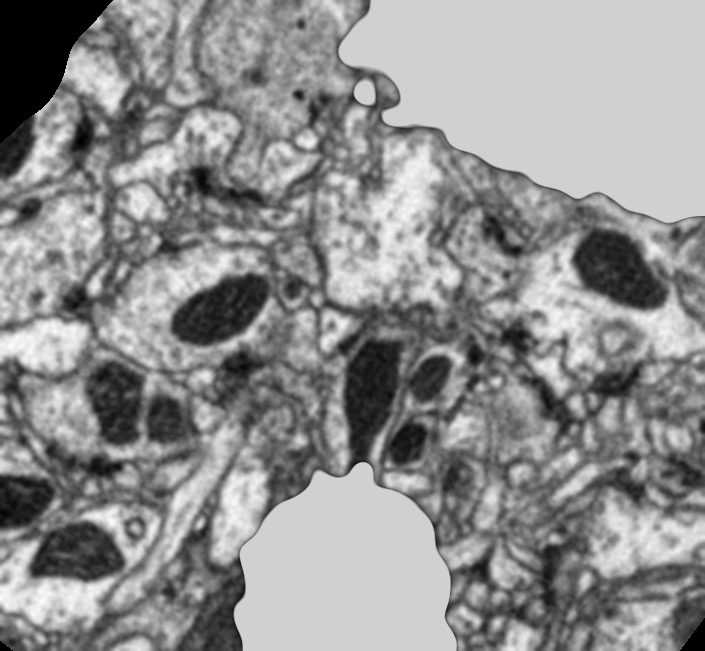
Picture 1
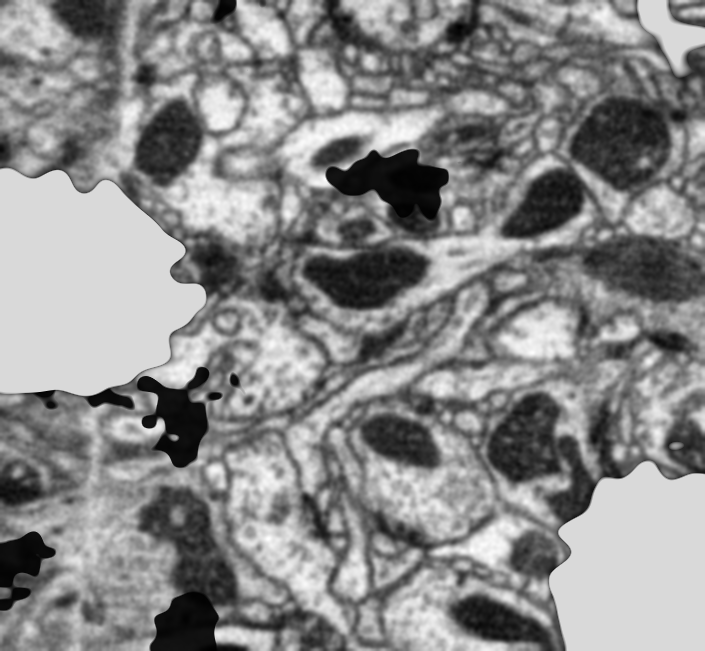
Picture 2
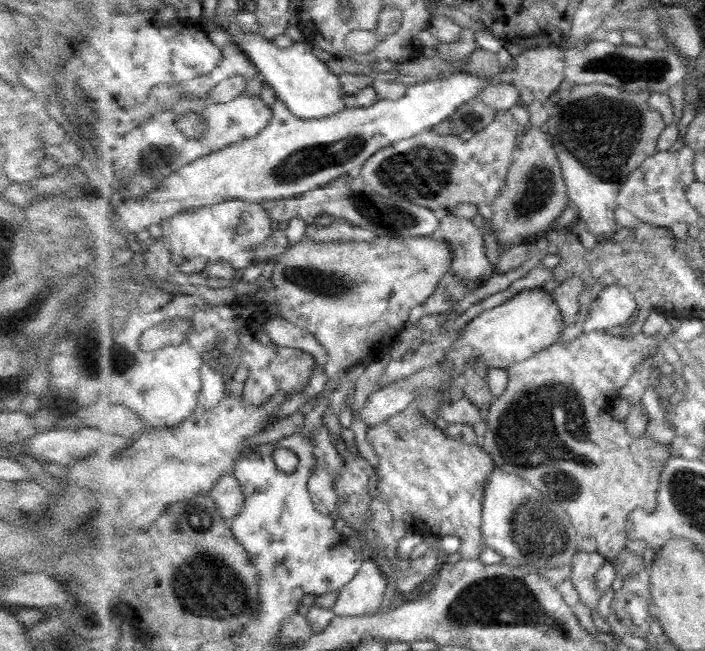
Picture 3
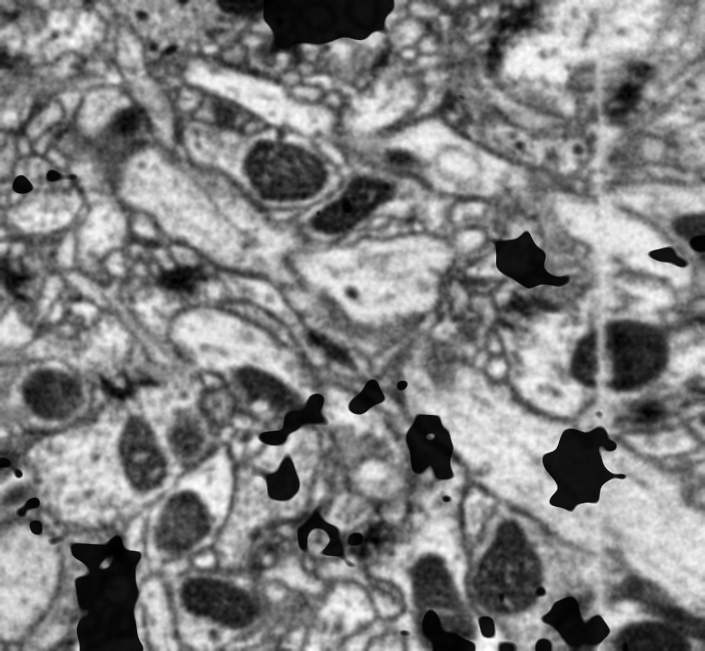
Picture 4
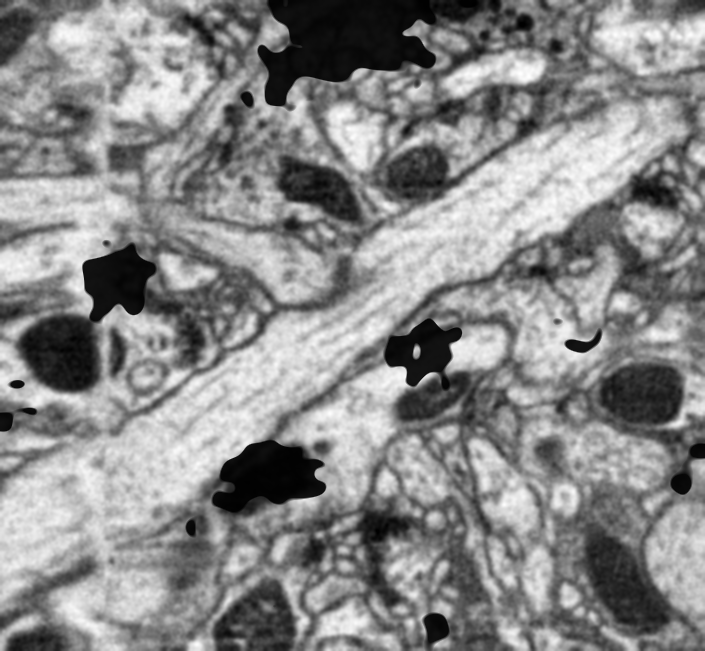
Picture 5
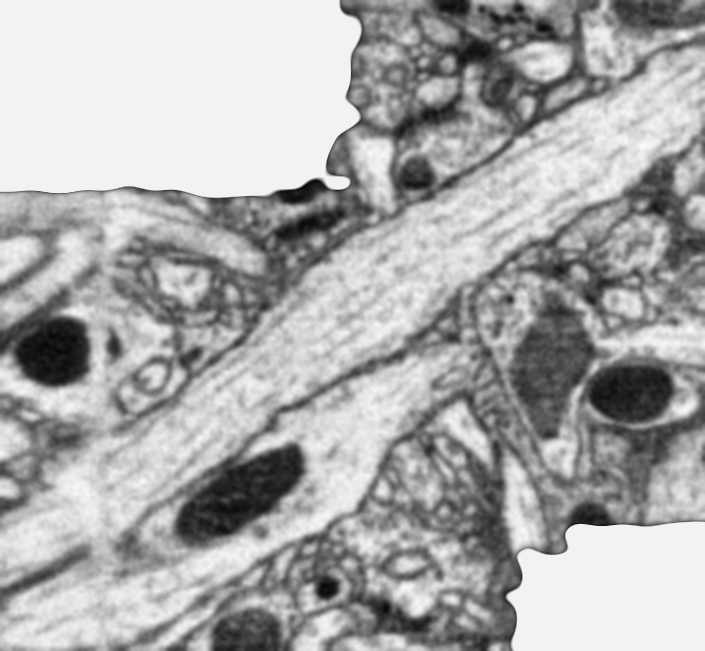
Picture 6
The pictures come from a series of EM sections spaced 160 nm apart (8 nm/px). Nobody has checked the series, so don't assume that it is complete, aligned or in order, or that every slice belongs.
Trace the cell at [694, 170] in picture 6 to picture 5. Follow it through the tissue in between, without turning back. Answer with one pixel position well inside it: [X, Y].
[704, 149]

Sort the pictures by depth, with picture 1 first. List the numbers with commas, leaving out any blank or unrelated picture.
1, 2, 3, 4, 5, 6

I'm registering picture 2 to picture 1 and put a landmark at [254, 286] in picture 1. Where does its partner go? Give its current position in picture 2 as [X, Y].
[371, 430]

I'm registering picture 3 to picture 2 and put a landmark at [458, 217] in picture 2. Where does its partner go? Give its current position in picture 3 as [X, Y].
[448, 208]

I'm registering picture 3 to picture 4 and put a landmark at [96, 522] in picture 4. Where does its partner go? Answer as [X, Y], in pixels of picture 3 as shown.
[608, 522]

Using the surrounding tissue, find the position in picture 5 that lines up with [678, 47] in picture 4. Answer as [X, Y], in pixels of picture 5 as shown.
[26, 47]

